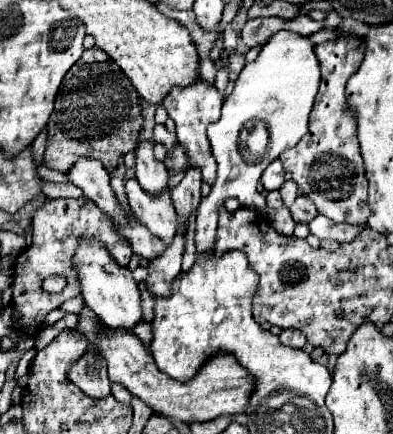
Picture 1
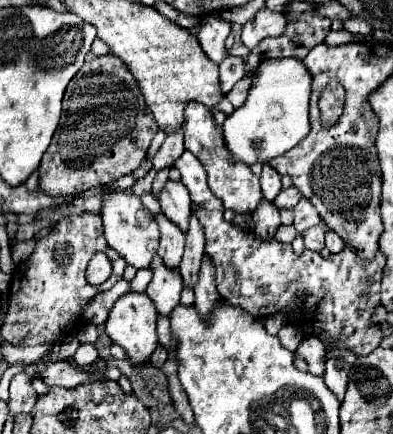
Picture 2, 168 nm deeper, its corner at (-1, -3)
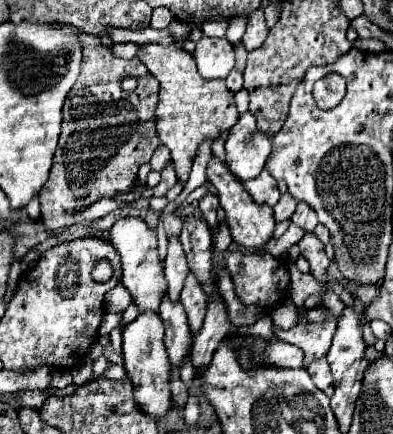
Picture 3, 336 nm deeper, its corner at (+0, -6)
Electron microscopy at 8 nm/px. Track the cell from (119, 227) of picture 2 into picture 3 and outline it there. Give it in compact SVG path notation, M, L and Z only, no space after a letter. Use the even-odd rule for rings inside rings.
M120 217L108 229L108 241L122 259L122 285L130 291L140 311L158 311L160 299L166 293L166 279L158 261L158 229L146 225L140 217Z

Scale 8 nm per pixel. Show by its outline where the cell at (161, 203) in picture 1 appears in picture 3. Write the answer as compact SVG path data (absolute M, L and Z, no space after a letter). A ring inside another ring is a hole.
M170 237L168 239L168 255L164 261L164 275L168 281L168 297L178 301L180 299L180 291L184 285L188 273L188 265L186 265L186 257L180 245L178 237Z

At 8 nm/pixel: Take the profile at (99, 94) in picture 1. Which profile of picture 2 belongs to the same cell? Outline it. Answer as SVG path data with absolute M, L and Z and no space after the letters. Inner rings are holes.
M89 52L87 62L67 86L61 124L39 166L39 188L53 198L79 196L89 188L111 186L117 178L131 174L159 130L123 60L113 54L95 56Z

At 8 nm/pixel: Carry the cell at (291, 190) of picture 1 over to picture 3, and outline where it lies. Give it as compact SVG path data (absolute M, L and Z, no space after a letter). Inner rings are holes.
M284 193L284 195L280 197L280 201L274 205L274 219L276 219L276 223L290 221L290 217L292 217L294 211L296 211L296 205L298 205L298 201L296 201L290 193Z

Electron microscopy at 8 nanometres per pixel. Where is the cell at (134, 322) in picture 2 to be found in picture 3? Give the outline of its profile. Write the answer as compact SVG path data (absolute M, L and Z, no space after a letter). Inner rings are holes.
M144 311L140 313L134 321L126 323L122 327L122 353L124 353L124 369L128 373L128 379L134 385L134 399L140 405L144 413L150 415L164 415L170 405L170 361L164 349L164 325L154 311Z

